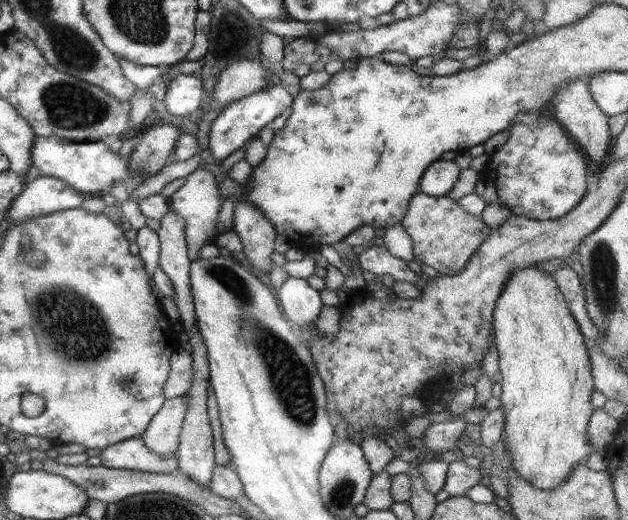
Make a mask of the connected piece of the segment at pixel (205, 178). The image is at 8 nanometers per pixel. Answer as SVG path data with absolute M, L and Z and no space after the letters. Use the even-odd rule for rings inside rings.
M195 168L189 175L185 176L183 184L168 197L171 201L171 209L183 219L185 223L185 241L187 249L187 257L190 261L198 259L199 249L208 243L214 244L215 221L217 219L217 211L221 205L221 197L217 190L217 181L211 171L202 168ZM207 239L211 239L210 242Z

